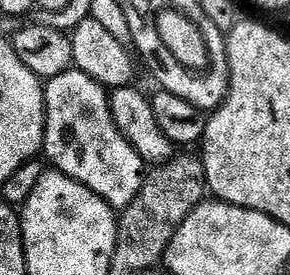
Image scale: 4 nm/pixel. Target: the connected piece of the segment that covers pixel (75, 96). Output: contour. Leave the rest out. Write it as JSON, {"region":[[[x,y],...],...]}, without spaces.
{"region":[[[75,66],[44,84],[42,156],[56,172],[86,185],[116,210],[134,202],[146,183],[144,159],[114,122],[109,93],[104,85]]]}

